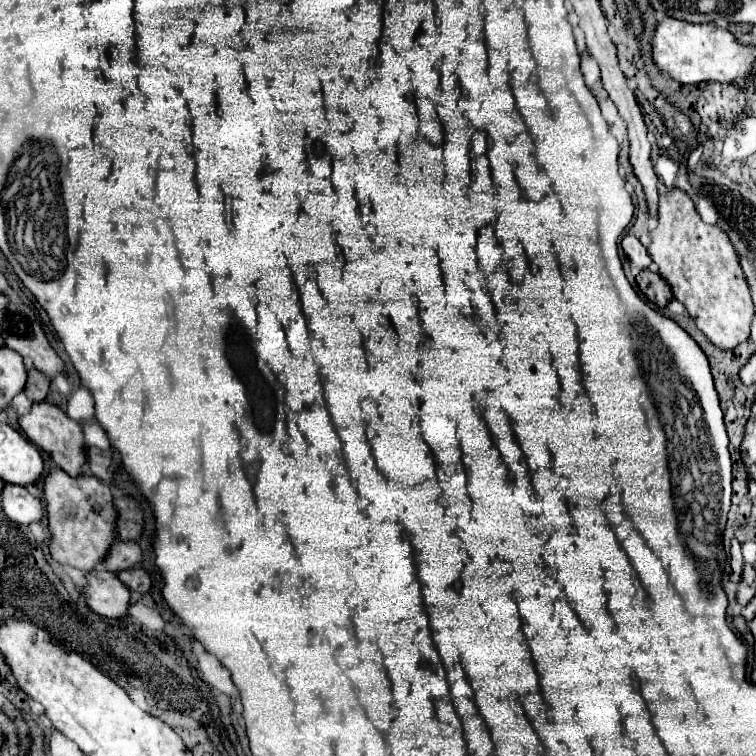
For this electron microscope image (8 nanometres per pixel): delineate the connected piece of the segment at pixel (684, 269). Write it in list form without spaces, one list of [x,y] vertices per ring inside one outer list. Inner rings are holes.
[[[668,189],[666,195],[660,193],[658,225],[650,233],[648,253],[660,267],[658,273],[672,287],[674,297],[688,309],[698,329],[716,347],[734,349],[748,339],[754,305],[738,255],[720,227],[700,219],[688,193],[680,189]]]

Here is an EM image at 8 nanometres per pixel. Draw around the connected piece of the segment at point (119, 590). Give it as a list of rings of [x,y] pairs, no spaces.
[[[102,567],[88,573],[86,579],[88,589],[84,591],[84,599],[92,611],[112,619],[122,619],[128,615],[132,591],[118,579],[116,573]]]

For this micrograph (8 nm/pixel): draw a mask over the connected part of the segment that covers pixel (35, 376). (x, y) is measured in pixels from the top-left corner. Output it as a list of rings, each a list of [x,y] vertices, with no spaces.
[[[36,369],[28,371],[28,383],[26,383],[24,393],[32,403],[42,403],[48,395],[48,387],[50,387],[50,379],[46,375],[42,375]]]

